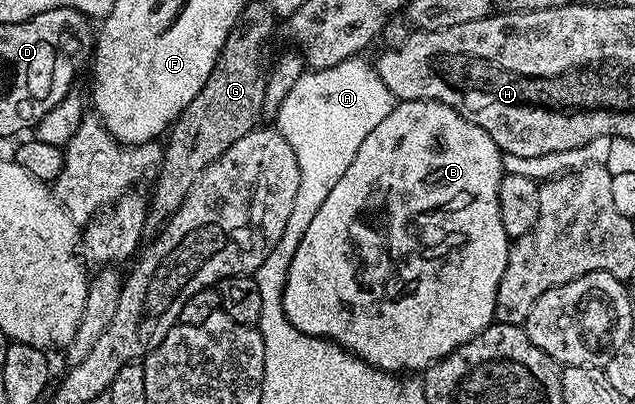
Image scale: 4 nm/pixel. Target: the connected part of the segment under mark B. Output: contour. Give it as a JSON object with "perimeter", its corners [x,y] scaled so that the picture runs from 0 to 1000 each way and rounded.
{"perimeter":[[[644,248],[624,257],[613,287],[606,287],[606,297],[600,297],[600,307],[594,307],[594,317],[581,327],[581,337],[575,337],[569,366],[562,366],[562,386],[556,386],[556,406],[550,406],[550,416],[543,416],[543,436],[537,436],[537,446],[524,455],[524,475],[512,485],[512,505],[499,515],[499,535],[493,535],[487,564],[480,564],[480,584],[474,584],[474,604],[468,604],[468,624],[461,624],[446,715],[446,770],[455,802],[487,832],[513,837],[539,856],[546,874],[583,906],[592,906],[595,916],[609,918],[611,926],[665,921],[707,881],[707,871],[780,797],[783,713],[795,673],[802,606],[798,577],[789,554],[783,495],[794,428],[792,381],[770,327],[764,327],[764,317],[751,317],[751,307],[732,297],[732,287],[726,287],[699,252]]]}

